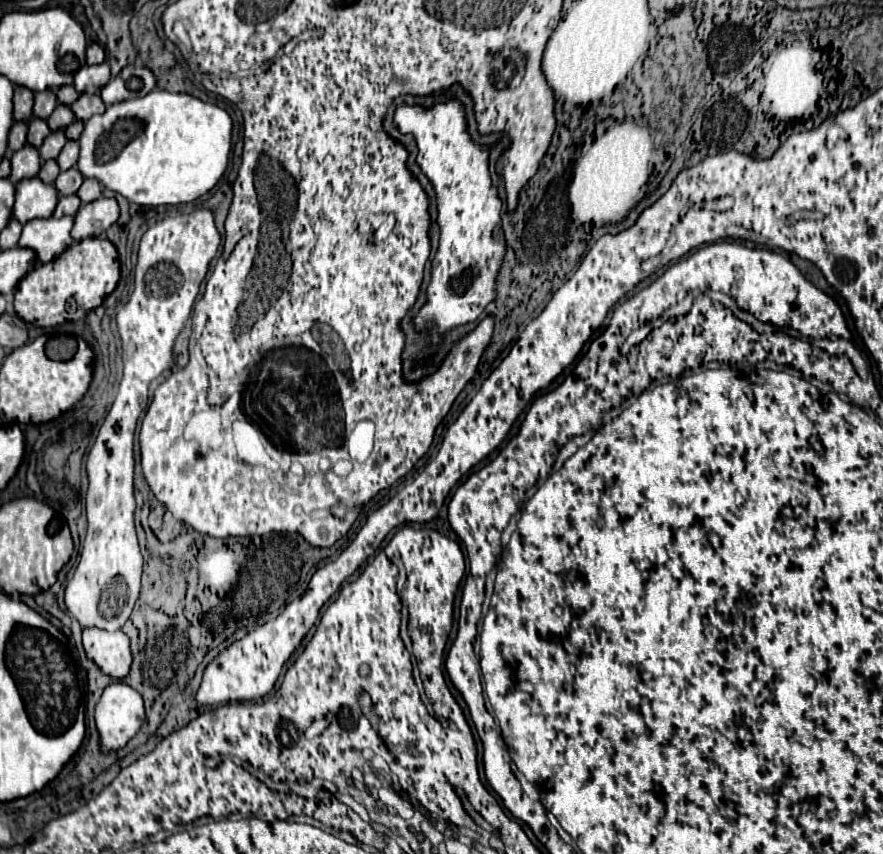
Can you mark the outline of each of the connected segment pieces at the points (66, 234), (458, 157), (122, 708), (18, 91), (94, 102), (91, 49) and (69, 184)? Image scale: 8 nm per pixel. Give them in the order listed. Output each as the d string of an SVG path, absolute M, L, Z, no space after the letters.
M38 218L34 222L26 222L18 246L30 248L36 252L42 264L58 258L70 244L72 244L72 230L74 218Z
M450 100L446 104L436 104L432 108L422 106L406 106L400 104L396 108L394 120L402 132L410 132L416 138L418 144L418 164L422 172L432 180L434 190L438 194L438 224L442 228L440 232L440 248L432 262L432 282L428 286L428 302L422 306L418 316L414 318L416 330L424 330L428 326L434 326L434 342L438 340L438 334L444 334L446 330L476 320L486 304L494 300L494 284L496 274L500 270L502 254L504 254L504 234L502 234L502 220L500 210L502 202L496 194L496 188L492 188L490 172L488 172L488 152L482 146L472 144L466 122L464 122L464 110L460 102Z
M116 682L106 686L102 698L96 704L96 728L100 734L100 748L104 754L124 748L140 730L146 719L142 696Z
M24 86L14 88L14 120L28 122L32 118L32 106L34 106L34 92L26 90Z
M80 94L80 98L70 108L72 108L72 112L76 114L78 120L86 122L90 116L102 114L106 106L104 106L104 102L100 100L98 94Z
M90 44L86 50L86 64L102 64L104 62L104 48L100 44Z
M70 168L70 170L66 170L66 172L60 172L60 176L58 176L56 182L54 182L54 188L56 188L62 196L66 196L66 194L76 194L82 182L84 182L82 174L78 174L76 168Z

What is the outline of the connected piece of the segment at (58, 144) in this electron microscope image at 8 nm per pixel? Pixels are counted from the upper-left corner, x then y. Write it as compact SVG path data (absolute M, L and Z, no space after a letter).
M62 130L52 132L52 134L44 140L44 144L40 146L40 158L42 158L42 160L56 158L56 156L60 154L60 150L64 148L64 144L66 144L66 136L64 136L64 132L62 132Z

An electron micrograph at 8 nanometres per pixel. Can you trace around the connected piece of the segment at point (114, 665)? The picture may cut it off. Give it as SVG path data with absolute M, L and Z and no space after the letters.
M90 628L82 634L82 644L86 656L106 674L116 680L124 680L130 672L132 656L130 642L122 630L108 632Z

